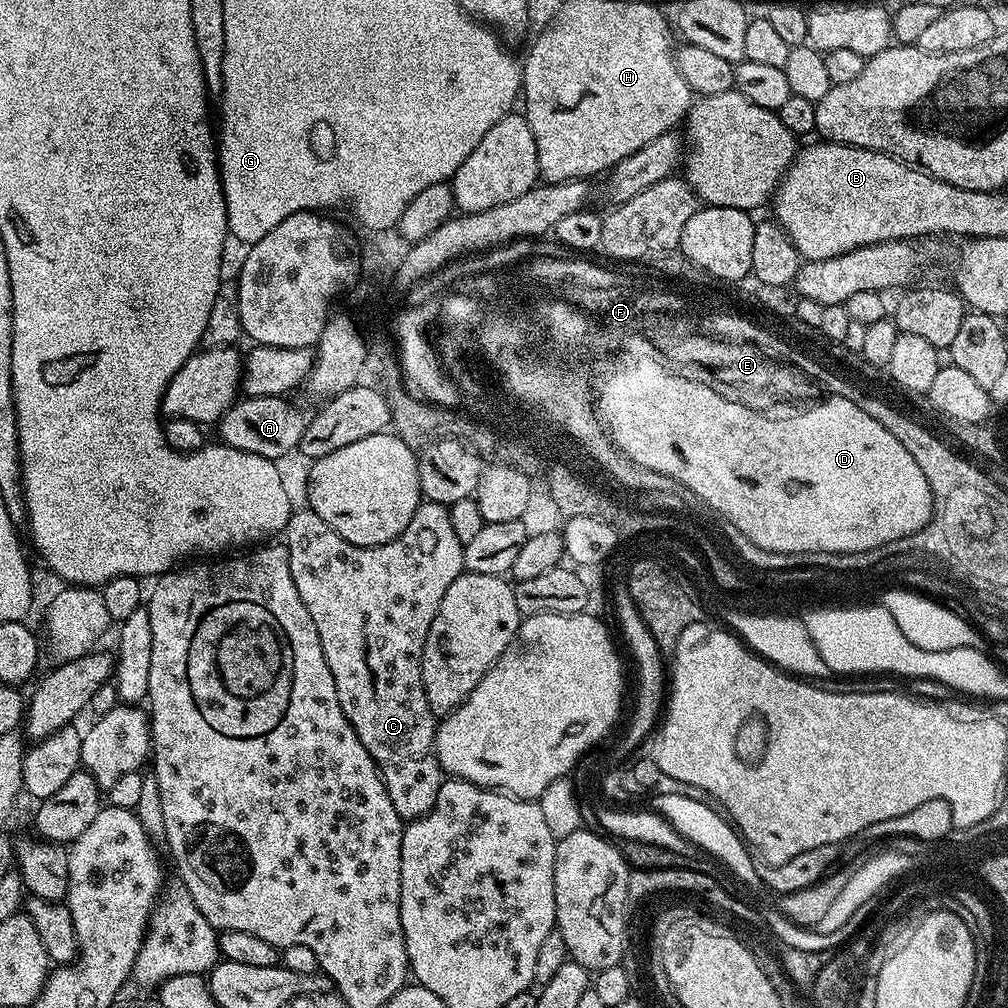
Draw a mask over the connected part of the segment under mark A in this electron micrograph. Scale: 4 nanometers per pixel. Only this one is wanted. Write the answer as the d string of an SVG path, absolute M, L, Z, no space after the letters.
M244 396L237 399L230 410L219 420L220 428L219 443L225 444L228 448L242 450L250 454L258 454L262 458L276 462L279 456L284 456L287 452L295 453L300 447L302 434L306 434L306 426L310 419L309 413L303 412L296 404L291 404L291 399L282 396Z

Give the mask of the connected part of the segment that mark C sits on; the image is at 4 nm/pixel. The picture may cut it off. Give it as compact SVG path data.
M422 502L414 510L414 518L402 530L400 536L395 536L390 542L379 544L373 548L359 548L356 544L346 542L346 538L339 536L318 514L314 514L312 509L304 506L302 510L293 511L292 517L288 519L288 524L282 533L282 543L288 552L290 562L290 578L294 578L294 586L298 586L298 598L302 598L302 603L306 605L306 610L310 610L310 618L314 618L314 626L318 626L318 638L322 642L322 654L326 654L326 662L330 666L330 674L334 674L334 690L338 690L338 702L346 714L346 718L354 726L362 746L370 754L370 758L380 770L380 777L384 780L386 790L390 794L390 802L394 802L394 810L398 810L400 819L407 822L417 820L419 816L425 816L434 806L438 798L438 790L442 783L442 769L436 757L436 726L437 717L426 698L426 690L422 682L422 654L424 653L424 643L426 634L430 634L430 622L434 622L434 614L438 614L438 606L442 602L442 594L446 594L450 582L458 578L460 573L465 571L464 566L464 545L458 542L458 534L454 534L454 526L450 522L450 514L447 507L442 504Z

